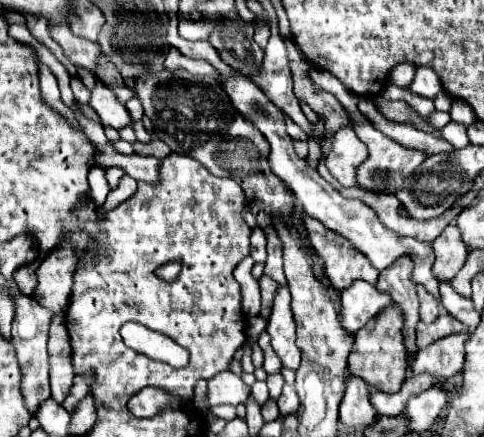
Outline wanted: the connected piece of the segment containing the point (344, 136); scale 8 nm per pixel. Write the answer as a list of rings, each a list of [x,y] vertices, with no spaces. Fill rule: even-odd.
[[[342,126],[334,134],[332,150],[326,158],[326,168],[342,186],[356,186],[356,166],[368,156],[366,146],[356,138],[350,126]]]

